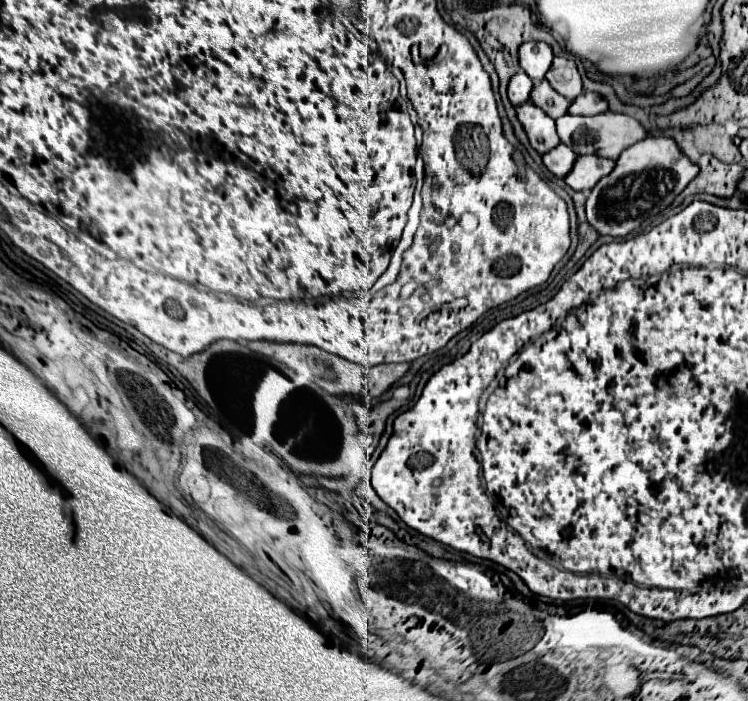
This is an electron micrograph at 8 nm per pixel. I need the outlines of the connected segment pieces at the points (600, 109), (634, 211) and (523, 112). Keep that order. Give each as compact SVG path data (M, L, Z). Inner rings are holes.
M583 92L581 96L577 96L573 102L571 102L571 108L569 108L569 114L577 114L577 116L595 116L595 114L603 114L607 112L609 106L607 106L607 100L597 94L597 92Z
M647 136L623 150L615 170L601 178L587 198L587 220L599 234L625 236L649 214L663 212L695 178L699 166L669 136Z
M525 102L517 106L517 118L523 124L531 146L543 156L555 146L561 144L559 134L555 130L555 120L549 118L543 110L539 110L535 104Z

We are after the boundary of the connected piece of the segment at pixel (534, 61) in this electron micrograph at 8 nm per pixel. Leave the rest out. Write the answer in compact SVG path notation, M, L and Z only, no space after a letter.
M525 42L519 48L519 64L533 82L541 82L551 68L553 50L545 42Z

